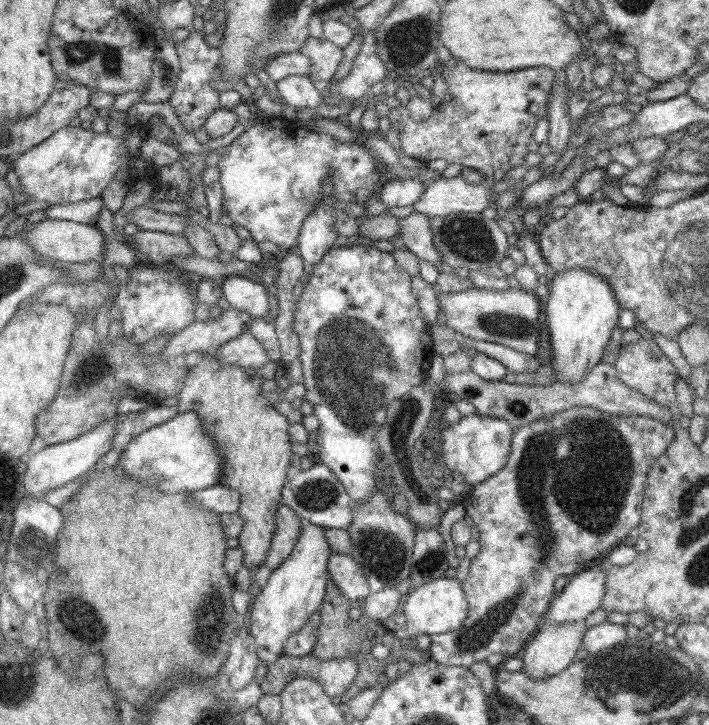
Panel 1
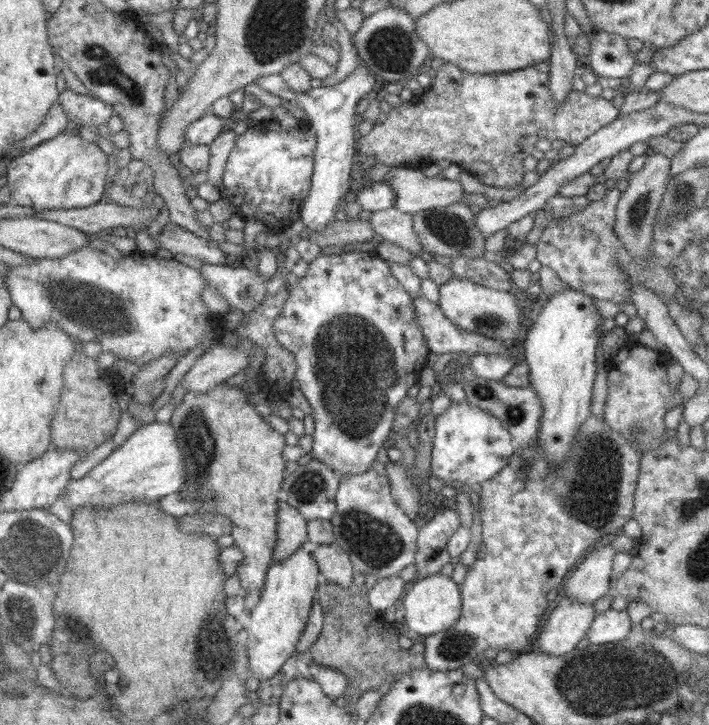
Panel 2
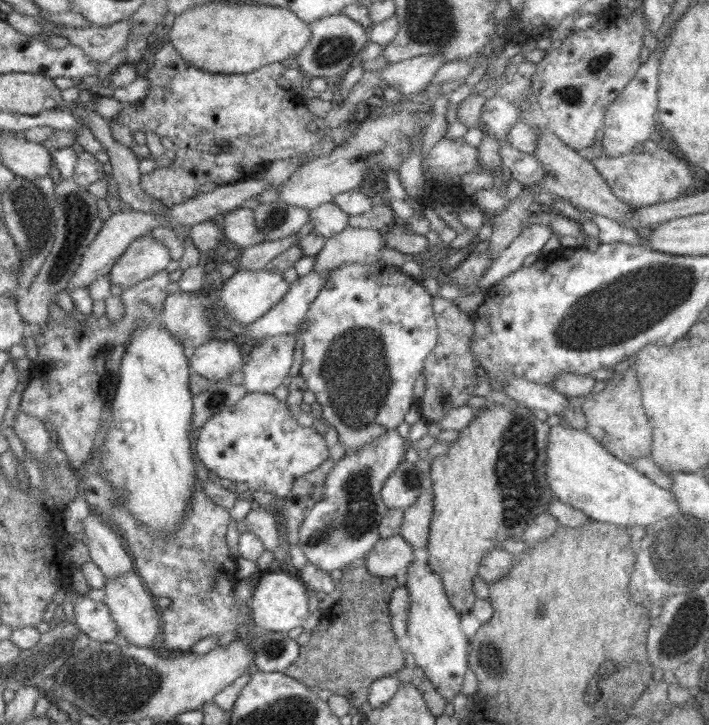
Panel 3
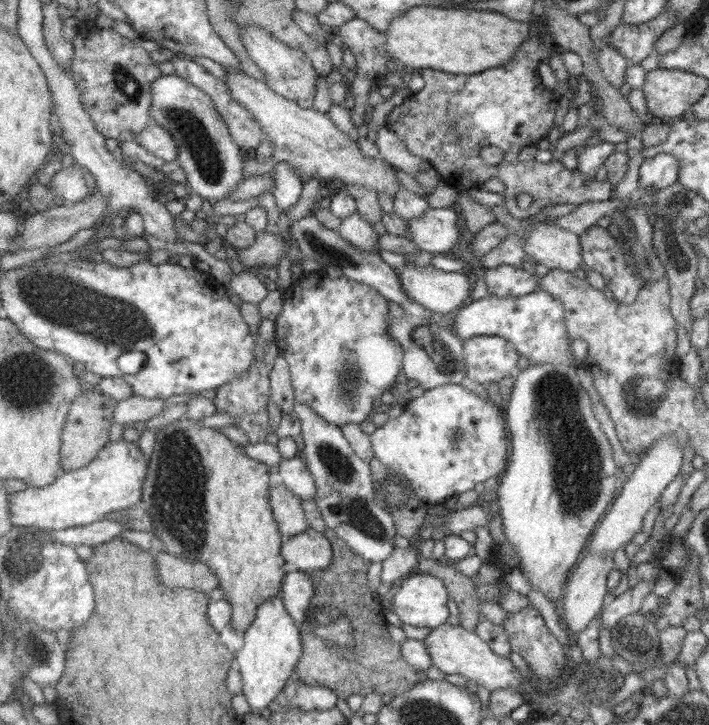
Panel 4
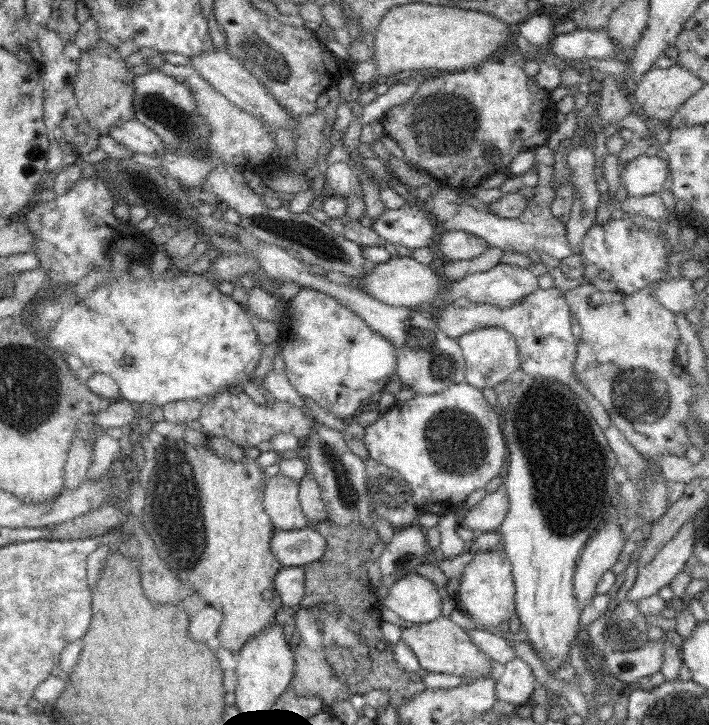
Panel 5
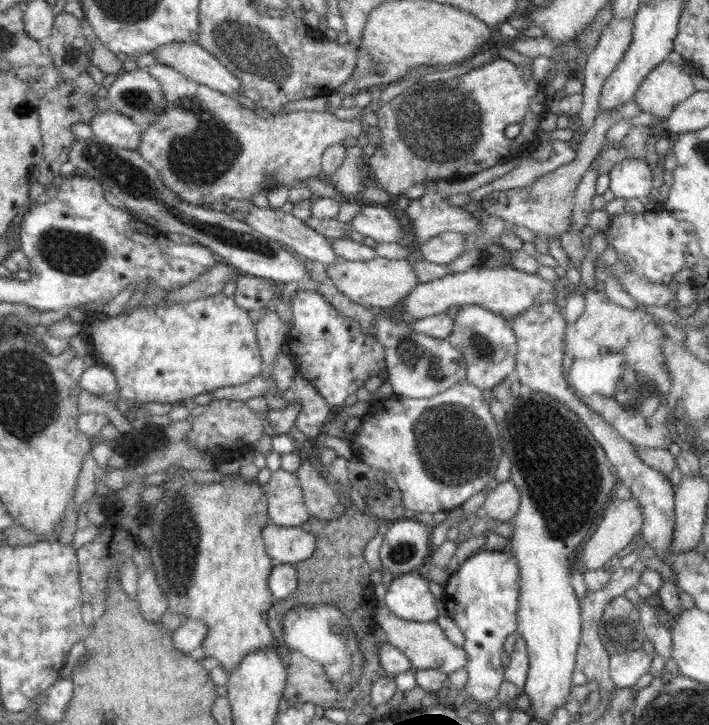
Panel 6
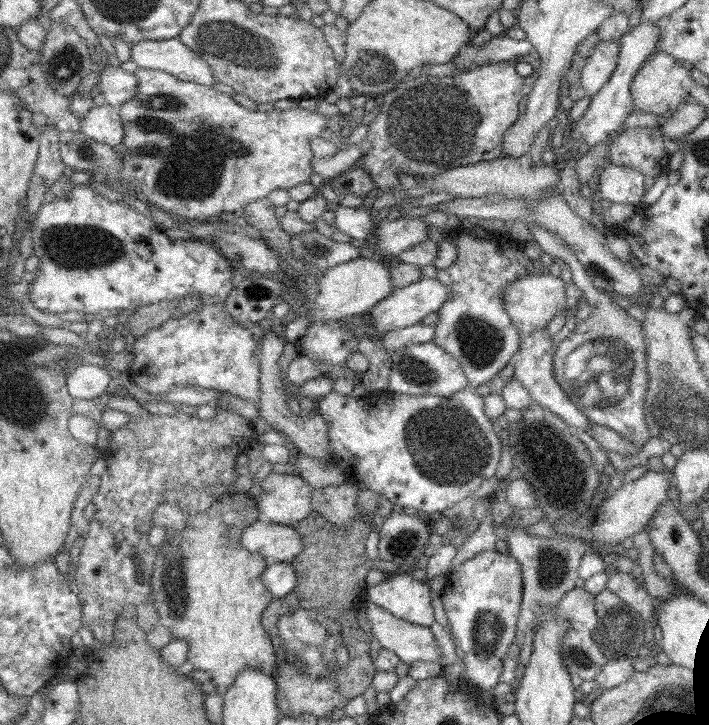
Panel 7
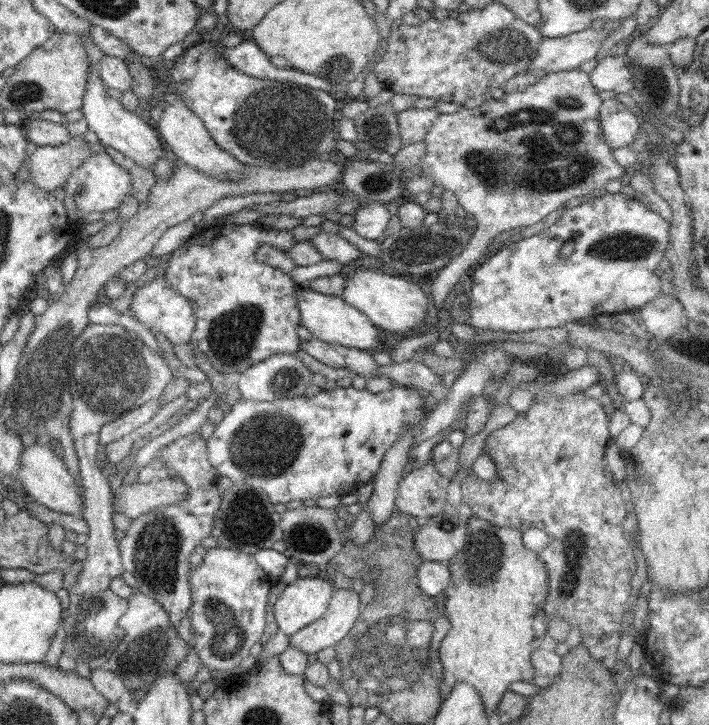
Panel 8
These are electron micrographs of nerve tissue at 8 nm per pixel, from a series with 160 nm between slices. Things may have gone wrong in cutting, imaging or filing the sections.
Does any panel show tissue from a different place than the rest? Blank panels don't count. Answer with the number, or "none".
none

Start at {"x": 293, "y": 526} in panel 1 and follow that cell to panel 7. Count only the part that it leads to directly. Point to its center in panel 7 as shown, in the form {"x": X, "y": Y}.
{"x": 285, "y": 499}

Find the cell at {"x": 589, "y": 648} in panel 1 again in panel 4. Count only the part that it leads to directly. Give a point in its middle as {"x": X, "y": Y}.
{"x": 629, "y": 603}

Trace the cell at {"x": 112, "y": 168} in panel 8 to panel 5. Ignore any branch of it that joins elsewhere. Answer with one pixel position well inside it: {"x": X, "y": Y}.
{"x": 645, "y": 176}

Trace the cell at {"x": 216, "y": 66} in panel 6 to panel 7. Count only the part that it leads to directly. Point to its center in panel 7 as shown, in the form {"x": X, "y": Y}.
{"x": 172, "y": 57}

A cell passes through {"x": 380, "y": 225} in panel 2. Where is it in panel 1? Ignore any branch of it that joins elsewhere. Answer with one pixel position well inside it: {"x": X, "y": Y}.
{"x": 414, "y": 232}

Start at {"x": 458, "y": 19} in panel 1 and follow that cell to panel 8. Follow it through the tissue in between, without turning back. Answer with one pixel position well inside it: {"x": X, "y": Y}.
{"x": 322, "y": 31}

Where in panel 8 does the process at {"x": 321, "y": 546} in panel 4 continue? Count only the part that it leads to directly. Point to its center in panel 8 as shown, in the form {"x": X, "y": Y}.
{"x": 439, "y": 539}

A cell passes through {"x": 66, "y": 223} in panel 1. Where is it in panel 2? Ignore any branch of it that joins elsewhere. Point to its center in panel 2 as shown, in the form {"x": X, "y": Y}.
{"x": 34, "y": 237}

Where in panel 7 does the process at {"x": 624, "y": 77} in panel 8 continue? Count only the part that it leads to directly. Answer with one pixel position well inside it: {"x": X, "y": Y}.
{"x": 116, "y": 85}

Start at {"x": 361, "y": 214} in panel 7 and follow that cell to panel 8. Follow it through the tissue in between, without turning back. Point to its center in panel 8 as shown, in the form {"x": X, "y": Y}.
{"x": 371, "y": 222}

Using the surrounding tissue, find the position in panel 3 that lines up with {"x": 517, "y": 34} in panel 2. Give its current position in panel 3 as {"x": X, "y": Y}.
{"x": 191, "y": 34}

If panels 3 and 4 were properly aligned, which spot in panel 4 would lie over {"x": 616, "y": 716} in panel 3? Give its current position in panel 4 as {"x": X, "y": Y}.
{"x": 92, "y": 716}

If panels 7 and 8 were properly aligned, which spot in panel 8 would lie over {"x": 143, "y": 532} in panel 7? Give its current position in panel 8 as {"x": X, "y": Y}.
{"x": 565, "y": 532}

